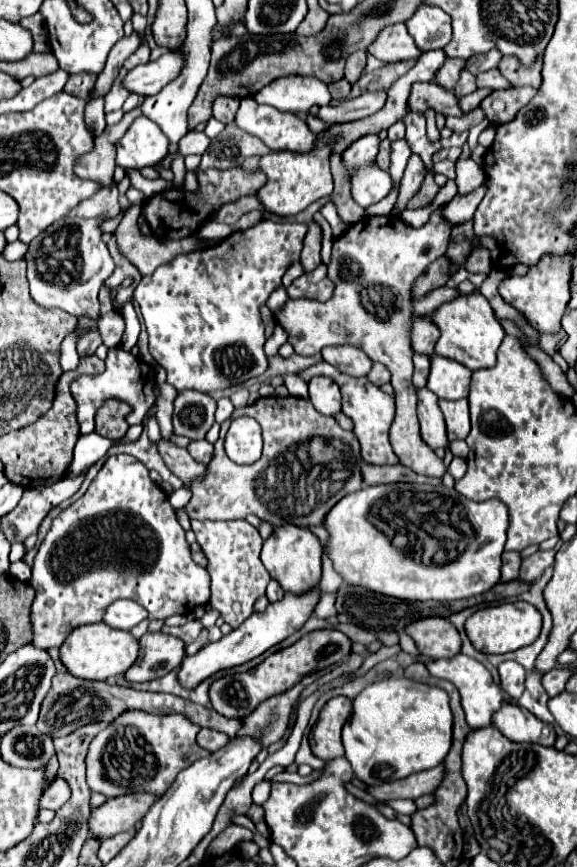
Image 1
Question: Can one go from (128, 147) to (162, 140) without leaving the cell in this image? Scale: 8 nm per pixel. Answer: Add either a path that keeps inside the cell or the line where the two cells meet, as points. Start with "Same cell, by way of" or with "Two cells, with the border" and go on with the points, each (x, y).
Same cell, by way of (147, 150)

